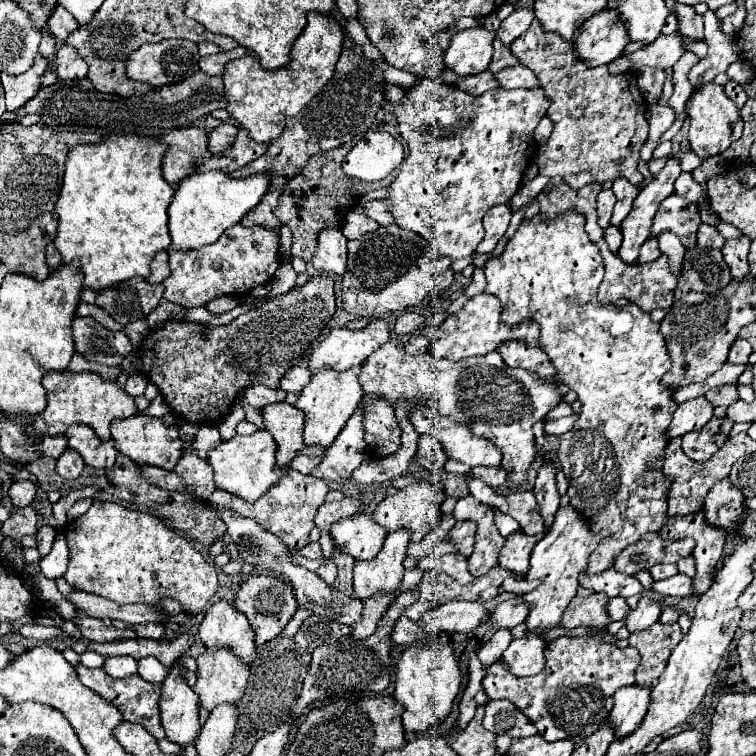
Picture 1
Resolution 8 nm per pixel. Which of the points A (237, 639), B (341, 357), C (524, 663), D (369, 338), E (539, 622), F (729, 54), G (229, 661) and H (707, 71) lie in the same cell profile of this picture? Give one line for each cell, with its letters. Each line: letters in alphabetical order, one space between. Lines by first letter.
A
B D
C
E
F H
G

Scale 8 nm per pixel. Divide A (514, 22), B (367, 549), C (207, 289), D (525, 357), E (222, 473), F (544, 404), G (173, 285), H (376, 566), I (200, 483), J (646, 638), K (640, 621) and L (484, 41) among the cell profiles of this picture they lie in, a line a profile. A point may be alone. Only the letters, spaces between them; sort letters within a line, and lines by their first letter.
A
B
C G
D
E
F
H
I
J
K
L

